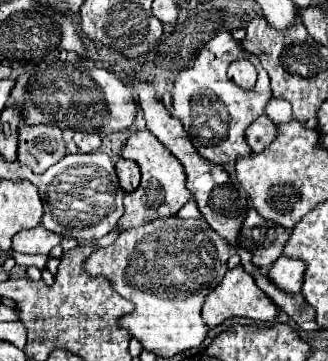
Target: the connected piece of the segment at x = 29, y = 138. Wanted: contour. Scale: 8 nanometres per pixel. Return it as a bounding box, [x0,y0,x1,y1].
[17,125,67,173]

